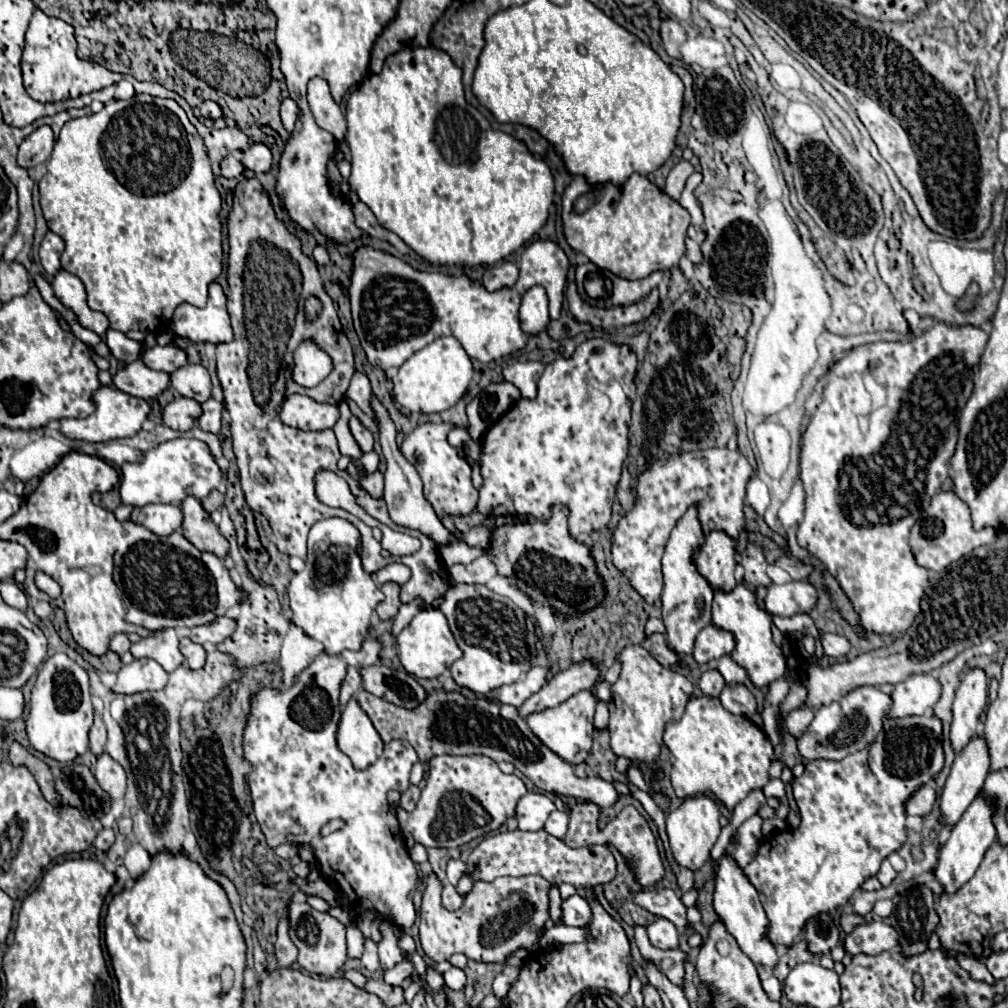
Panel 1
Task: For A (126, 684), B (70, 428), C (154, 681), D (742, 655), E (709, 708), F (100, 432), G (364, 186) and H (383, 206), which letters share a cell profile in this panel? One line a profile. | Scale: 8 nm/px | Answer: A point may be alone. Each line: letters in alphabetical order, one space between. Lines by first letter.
A C
B F
D
E
G H

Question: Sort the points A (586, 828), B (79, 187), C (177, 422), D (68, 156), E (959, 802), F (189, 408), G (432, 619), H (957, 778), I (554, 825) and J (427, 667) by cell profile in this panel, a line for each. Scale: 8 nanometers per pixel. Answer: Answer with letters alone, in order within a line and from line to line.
A
B D
C F
E H
G J
I

